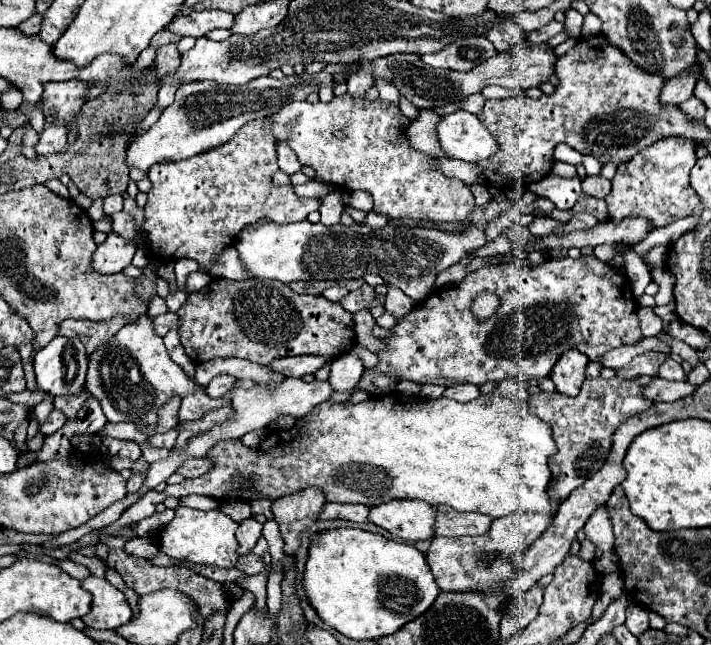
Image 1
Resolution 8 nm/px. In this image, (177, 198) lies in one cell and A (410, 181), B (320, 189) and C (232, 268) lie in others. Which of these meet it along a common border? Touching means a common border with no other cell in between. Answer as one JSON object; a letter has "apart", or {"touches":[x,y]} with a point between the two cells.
{"A":{"touches":[270,130]},"B":{"touches":[304,196]},"C":{"touches":[217,254]}}

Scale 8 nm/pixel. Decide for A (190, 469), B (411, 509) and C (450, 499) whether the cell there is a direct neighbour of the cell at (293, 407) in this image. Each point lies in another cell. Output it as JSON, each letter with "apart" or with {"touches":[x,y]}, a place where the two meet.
{"A":{"touches":[187,459]},"B":"apart","C":{"touches":[220,441]}}

